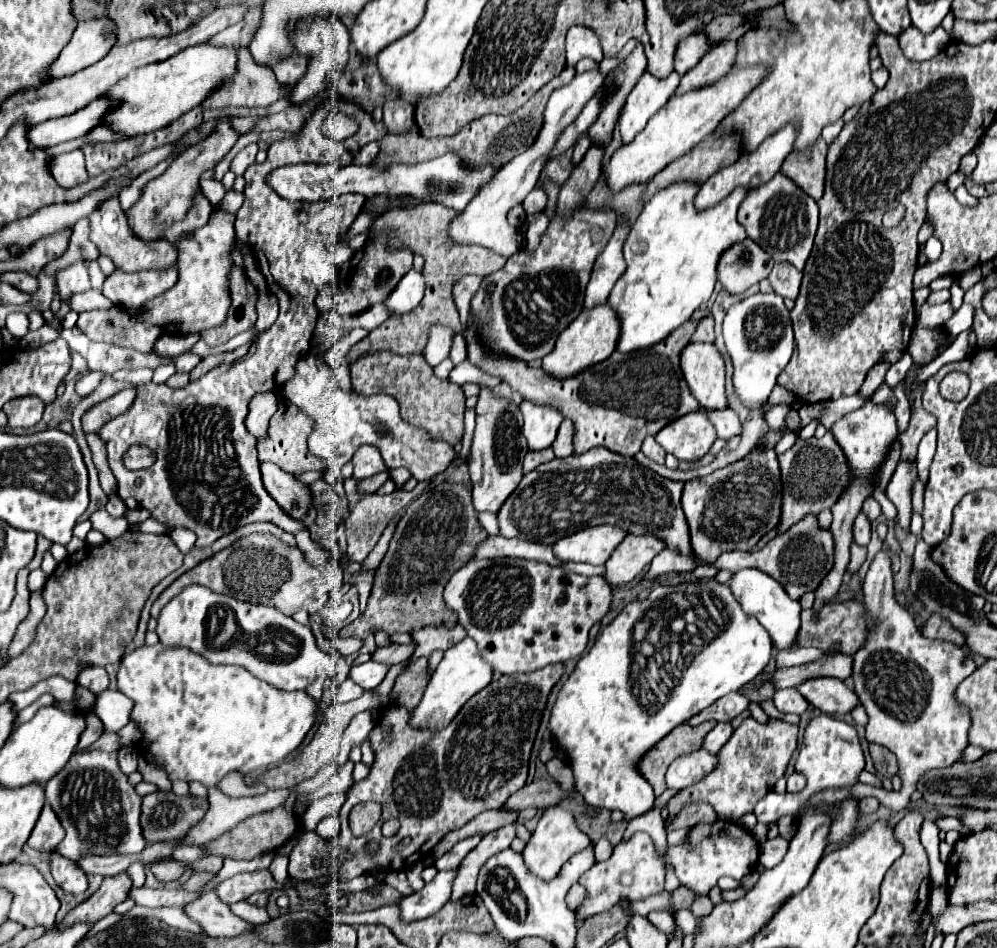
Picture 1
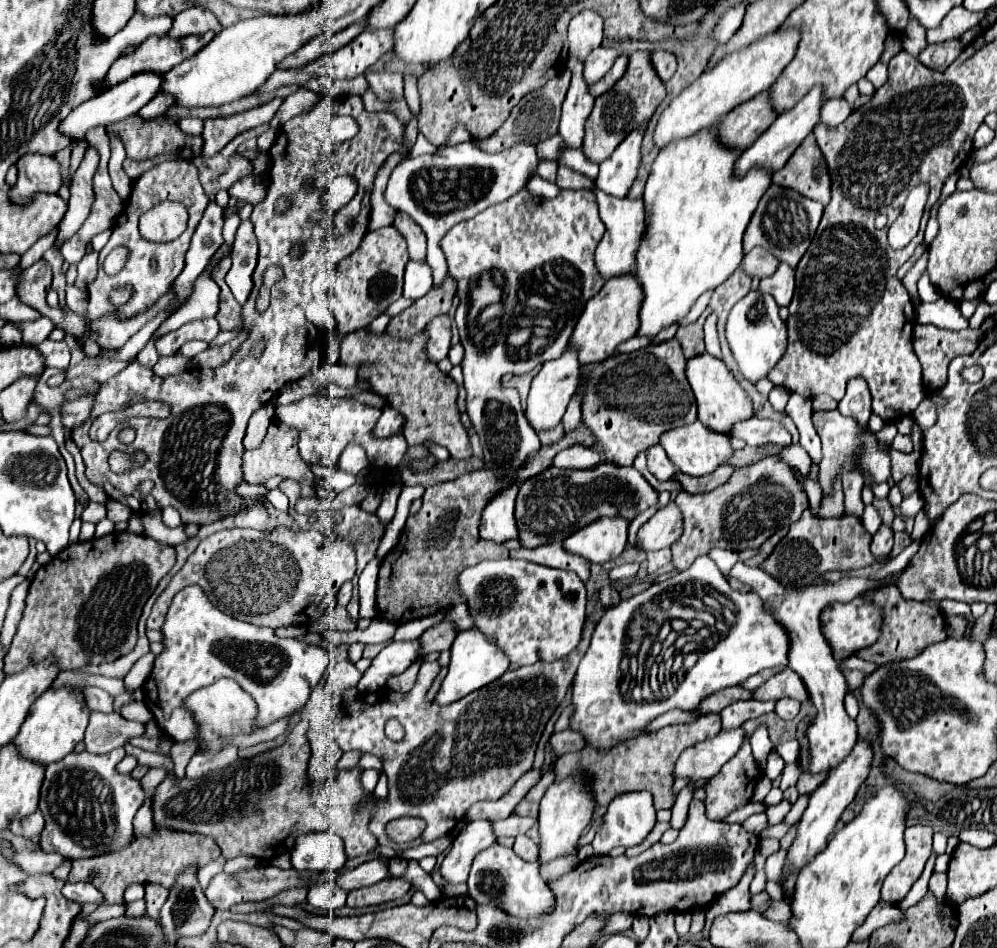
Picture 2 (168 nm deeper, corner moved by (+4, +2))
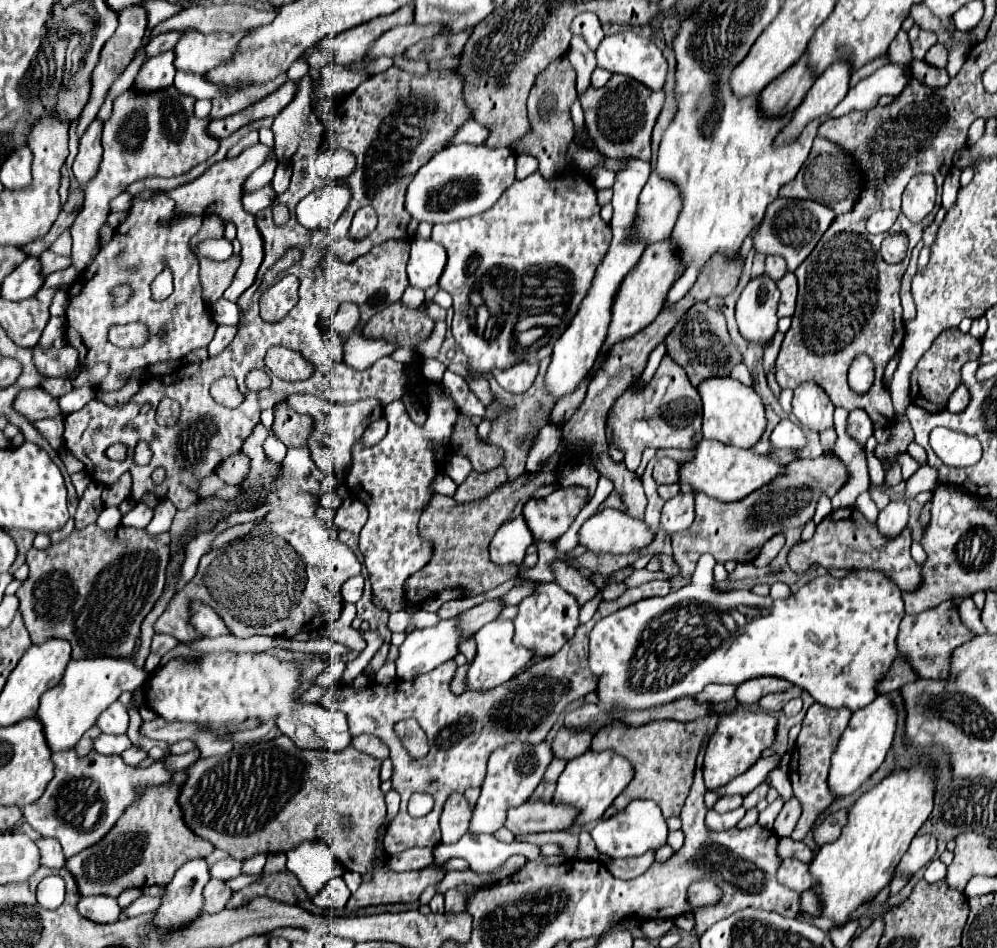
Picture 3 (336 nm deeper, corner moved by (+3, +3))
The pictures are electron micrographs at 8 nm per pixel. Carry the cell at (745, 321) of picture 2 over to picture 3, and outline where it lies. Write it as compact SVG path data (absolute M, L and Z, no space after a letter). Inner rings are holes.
M759 275L757 279L751 279L747 287L743 289L739 301L737 301L737 325L741 337L755 347L767 347L773 341L773 335L777 333L777 303L779 303L779 291L773 279L767 275Z

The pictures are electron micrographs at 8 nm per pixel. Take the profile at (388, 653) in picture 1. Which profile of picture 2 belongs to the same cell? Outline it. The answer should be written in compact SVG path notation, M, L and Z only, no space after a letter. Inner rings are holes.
M442 622L430 630L426 630L420 636L420 642L424 644L424 652L442 652L450 650L452 640L458 636L458 628L454 622Z

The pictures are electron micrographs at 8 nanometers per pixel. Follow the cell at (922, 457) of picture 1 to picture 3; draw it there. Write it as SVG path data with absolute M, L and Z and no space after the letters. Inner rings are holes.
M935 427L929 440L935 455L949 467L967 467L981 459L981 443L975 437L951 431L947 427Z

